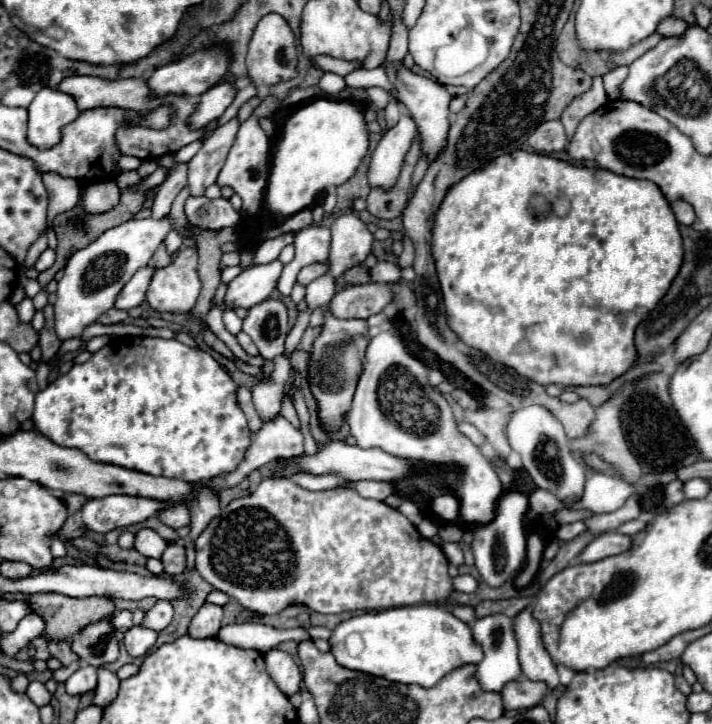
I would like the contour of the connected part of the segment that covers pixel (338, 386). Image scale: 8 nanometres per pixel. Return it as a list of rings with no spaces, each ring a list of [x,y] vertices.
[[[328,311],[322,325],[320,337],[314,341],[314,351],[310,357],[310,385],[320,407],[320,419],[324,429],[338,429],[344,413],[350,409],[352,395],[362,373],[362,359],[366,353],[366,321],[364,319],[336,319]]]

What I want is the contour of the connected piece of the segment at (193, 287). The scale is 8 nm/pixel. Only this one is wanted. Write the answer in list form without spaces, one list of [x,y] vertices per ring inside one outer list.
[[[188,247],[180,251],[168,267],[156,269],[146,293],[146,301],[150,303],[150,307],[156,311],[190,313],[200,293],[196,267],[196,247]]]

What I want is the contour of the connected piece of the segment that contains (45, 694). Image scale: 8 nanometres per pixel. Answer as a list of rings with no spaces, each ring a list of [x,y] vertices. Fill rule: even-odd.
[[[32,681],[32,683],[28,685],[28,689],[26,689],[26,695],[28,695],[38,707],[48,705],[48,703],[52,701],[52,693],[50,693],[40,681]]]

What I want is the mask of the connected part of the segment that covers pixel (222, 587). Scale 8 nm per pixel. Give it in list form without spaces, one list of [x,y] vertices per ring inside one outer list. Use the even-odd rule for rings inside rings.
[[[268,477],[264,479],[258,489],[242,499],[234,499],[228,507],[220,511],[218,517],[214,517],[208,527],[202,531],[202,535],[196,539],[196,571],[218,591],[226,593],[228,597],[234,597],[242,607],[258,613],[258,615],[274,615],[280,613],[282,609],[300,603],[300,595],[296,593],[320,593],[320,609],[332,609],[332,613],[342,613],[342,611],[380,611],[380,609],[390,609],[390,607],[404,607],[404,605],[420,605],[420,603],[436,603],[444,605],[452,615],[456,615],[460,621],[472,625],[476,621],[474,609],[472,607],[462,607],[462,605],[452,605],[450,597],[454,593],[452,587],[452,577],[448,575],[448,561],[442,553],[442,549],[426,539],[398,509],[388,507],[382,501],[376,499],[364,499],[352,489],[344,491],[308,491],[302,489],[300,485],[292,483],[288,477]]]

